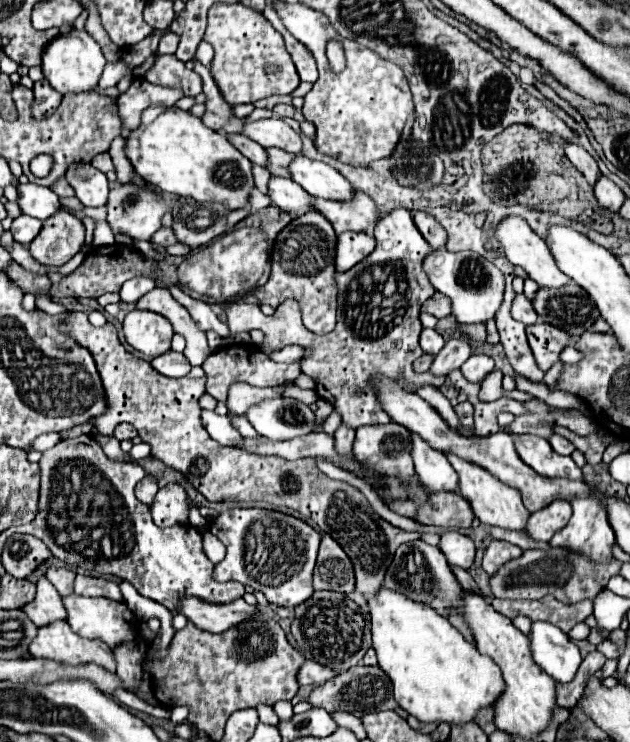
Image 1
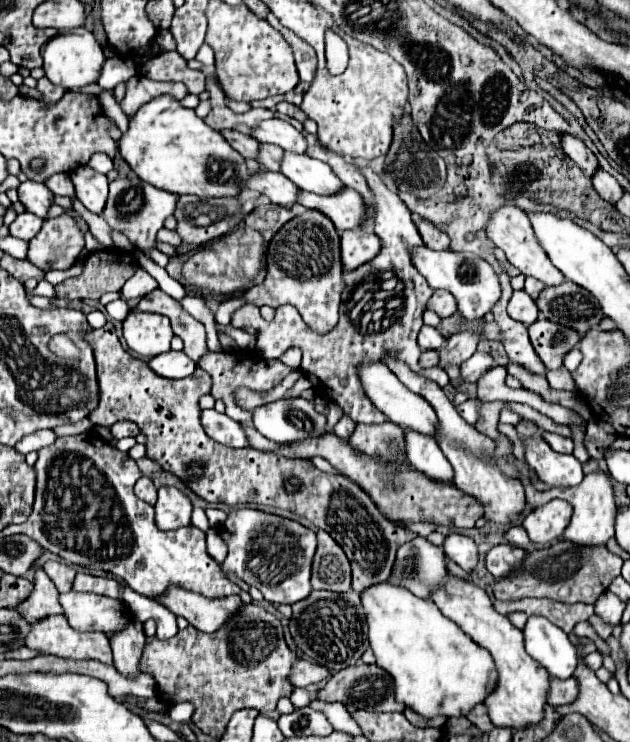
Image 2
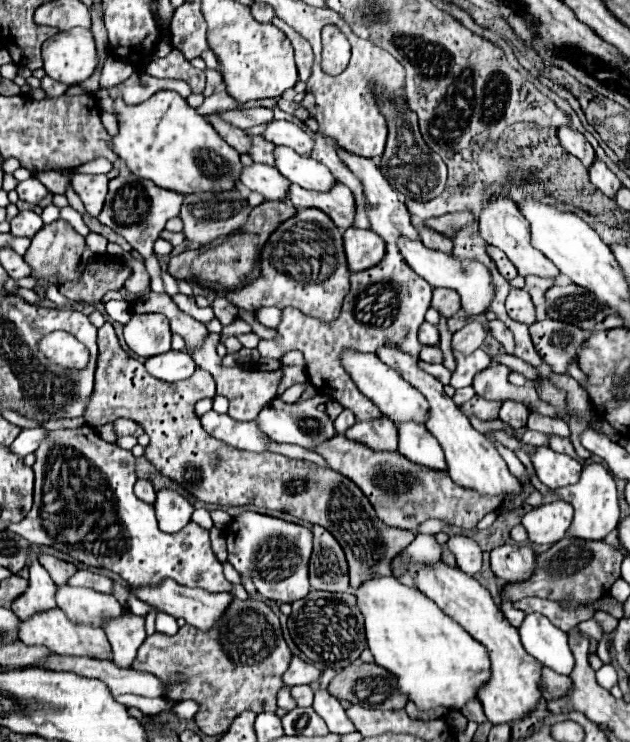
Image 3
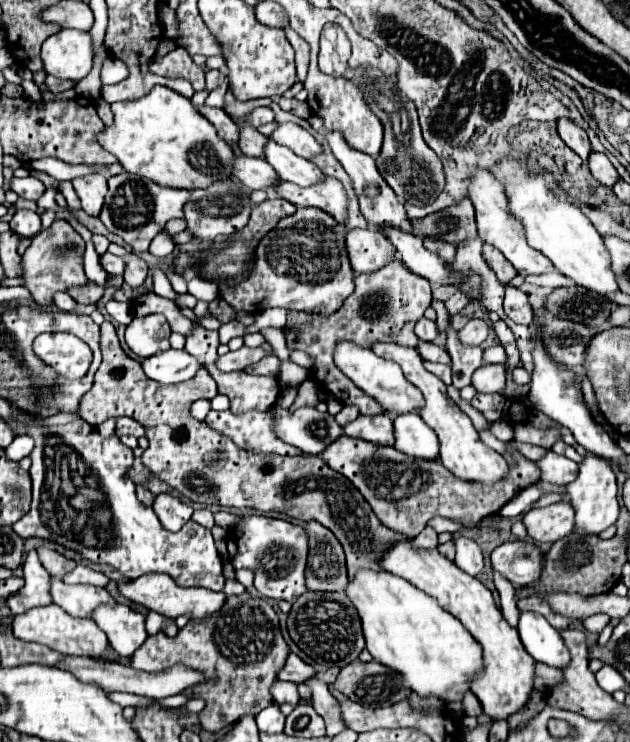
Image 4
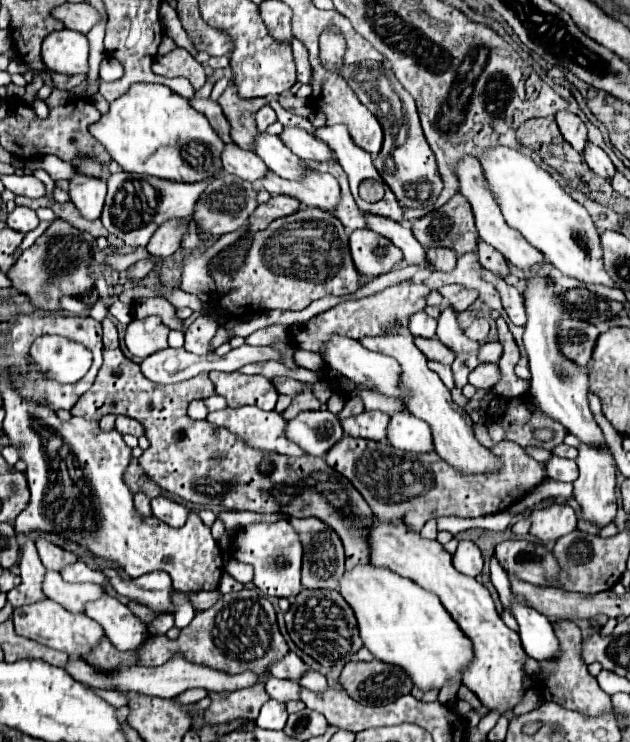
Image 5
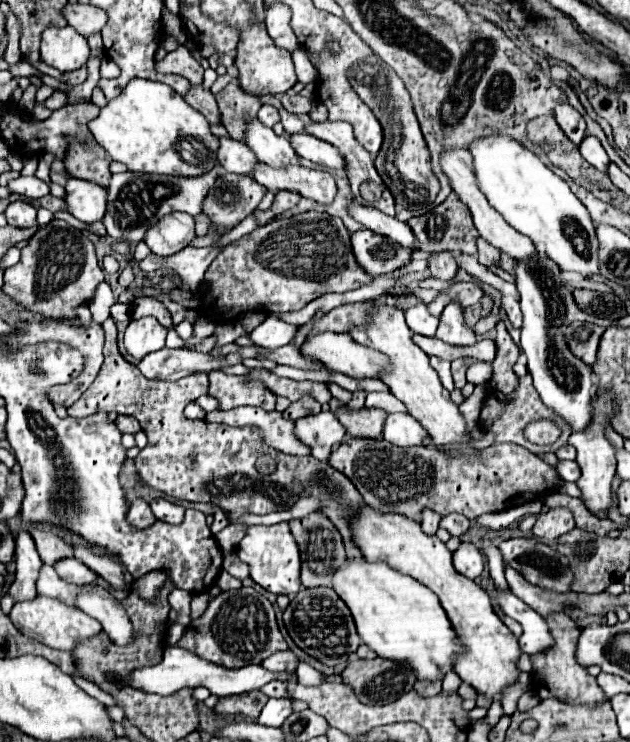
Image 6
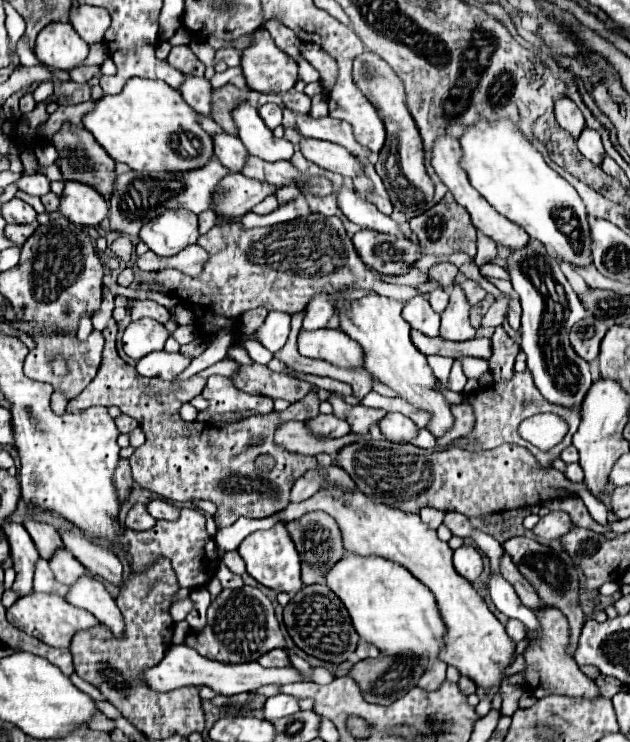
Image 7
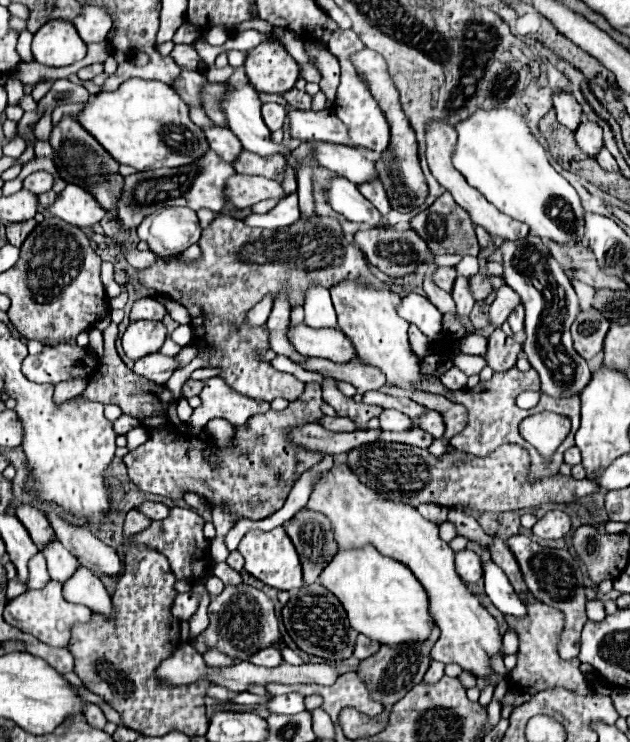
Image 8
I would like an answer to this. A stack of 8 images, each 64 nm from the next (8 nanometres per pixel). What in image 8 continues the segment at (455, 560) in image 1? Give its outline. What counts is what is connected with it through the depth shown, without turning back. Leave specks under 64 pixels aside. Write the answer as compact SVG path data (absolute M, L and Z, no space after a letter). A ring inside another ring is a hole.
M460 550L456 552L456 570L462 576L464 582L476 584L482 578L482 562L480 556L472 550Z

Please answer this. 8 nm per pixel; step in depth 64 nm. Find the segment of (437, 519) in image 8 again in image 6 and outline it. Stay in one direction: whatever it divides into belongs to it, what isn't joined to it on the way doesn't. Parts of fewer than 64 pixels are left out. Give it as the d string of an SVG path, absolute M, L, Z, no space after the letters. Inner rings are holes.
M428 508L422 512L422 530L426 532L426 534L436 534L436 530L438 530L438 524L440 524L440 518L442 516L438 516L436 512L430 512Z

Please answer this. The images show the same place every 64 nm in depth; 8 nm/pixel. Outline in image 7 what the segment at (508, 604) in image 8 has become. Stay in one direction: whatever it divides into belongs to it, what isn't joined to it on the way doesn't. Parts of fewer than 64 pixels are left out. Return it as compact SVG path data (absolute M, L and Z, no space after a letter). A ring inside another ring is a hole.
M490 572L488 590L490 590L492 602L496 604L496 608L498 608L502 614L506 614L508 618L520 620L520 622L522 622L526 628L530 628L530 630L538 628L538 620L536 620L534 612L532 612L530 608L526 608L526 606L518 600L514 588L510 588L510 582L508 582L502 574Z

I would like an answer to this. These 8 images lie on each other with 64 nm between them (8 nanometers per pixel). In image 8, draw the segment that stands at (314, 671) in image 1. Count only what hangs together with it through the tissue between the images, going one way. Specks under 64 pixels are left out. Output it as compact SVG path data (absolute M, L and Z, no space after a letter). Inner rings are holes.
M270 646L270 648L262 648L260 652L254 652L254 656L250 656L248 662L264 666L264 668L274 668L274 664L282 664L282 656L278 648Z

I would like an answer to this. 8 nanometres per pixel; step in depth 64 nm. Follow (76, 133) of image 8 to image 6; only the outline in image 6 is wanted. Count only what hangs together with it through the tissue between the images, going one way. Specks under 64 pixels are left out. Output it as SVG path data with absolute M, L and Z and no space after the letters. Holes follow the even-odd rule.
M70 140L62 162L70 178L96 182L108 188L108 182L112 176L110 160L106 158L106 152L94 140L86 140L84 144L78 144L78 140Z

